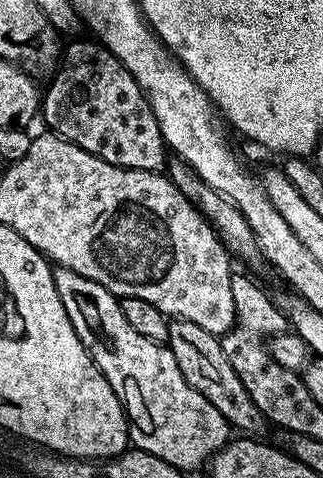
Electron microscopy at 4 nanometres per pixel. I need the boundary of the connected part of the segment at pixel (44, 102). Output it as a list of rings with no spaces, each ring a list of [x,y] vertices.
[[[90,41],[71,42],[68,46],[66,43],[61,61],[48,81],[52,82],[48,84],[47,90],[45,86],[45,93],[41,98],[41,118],[47,121],[46,129],[52,134],[60,134],[65,140],[77,144],[77,148],[85,148],[85,152],[114,166],[130,170],[162,171],[168,161],[169,151],[161,136],[157,116],[153,116],[153,108],[147,102],[142,88],[121,64],[121,60],[117,60],[117,56],[110,54],[98,41]]]

